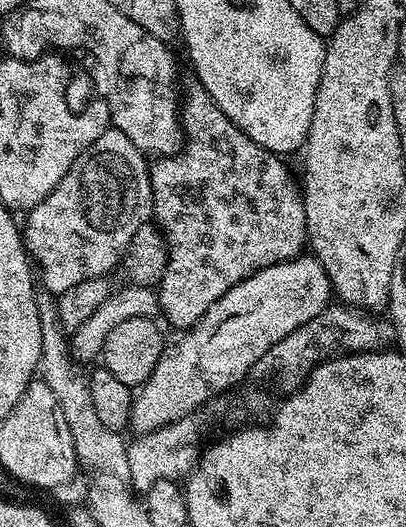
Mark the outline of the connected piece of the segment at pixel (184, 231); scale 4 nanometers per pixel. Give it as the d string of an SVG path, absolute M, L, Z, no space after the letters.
M189 80L182 86L182 105L180 108L180 124L184 127L184 148L178 154L173 154L170 158L157 157L150 166L150 184L152 185L152 218L155 225L160 227L161 234L164 235L164 243L168 246L168 259L166 260L166 272L162 276L158 287L158 297L160 299L160 314L163 321L169 322L172 326L184 326L190 328L202 317L234 284L238 284L243 278L248 278L254 272L258 272L267 266L273 266L279 262L290 262L293 258L299 258L305 253L308 246L308 229L306 228L306 208L304 207L304 196L301 187L292 179L292 174L288 171L288 166L283 157L272 154L262 144L254 144L242 128L238 128L223 114L214 104L210 92L202 83Z

